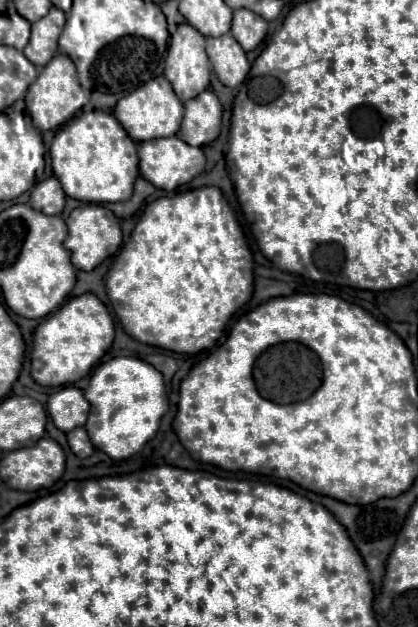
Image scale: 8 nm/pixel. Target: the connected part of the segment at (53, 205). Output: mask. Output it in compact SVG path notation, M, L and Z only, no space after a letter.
M55 176L35 184L31 190L31 208L43 214L61 214L65 206L65 192Z

